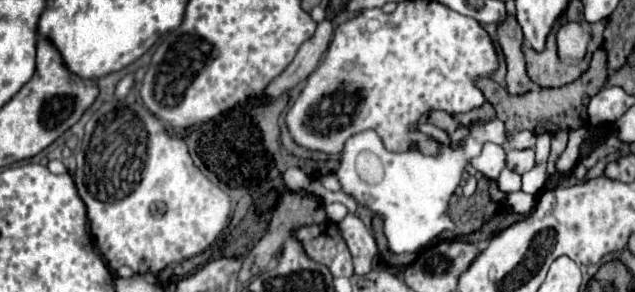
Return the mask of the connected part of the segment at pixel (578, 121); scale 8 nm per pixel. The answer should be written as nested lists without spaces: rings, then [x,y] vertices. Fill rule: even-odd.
[[[600,47],[592,55],[590,69],[582,77],[578,77],[574,83],[568,83],[560,89],[540,89],[540,91],[534,89],[526,95],[510,95],[496,81],[486,79],[486,77],[478,79],[478,87],[484,91],[486,99],[494,105],[496,117],[500,121],[504,121],[508,131],[512,131],[512,133],[530,131],[534,135],[540,135],[540,133],[556,135],[558,131],[576,131],[576,129],[588,125],[586,107],[590,103],[590,97],[594,97],[604,87],[606,81],[608,81],[608,57],[606,57],[606,49]]]

